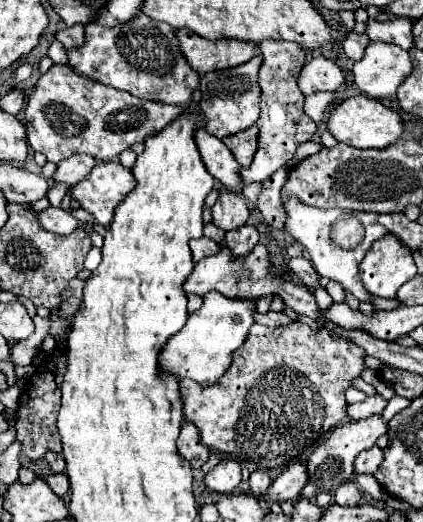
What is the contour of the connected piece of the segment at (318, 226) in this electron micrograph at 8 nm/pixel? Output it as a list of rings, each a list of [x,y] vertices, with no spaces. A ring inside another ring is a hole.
[[[290,199],[288,203],[284,203],[284,209],[286,209],[286,231],[288,231],[298,243],[302,243],[302,245],[306,247],[306,251],[310,253],[310,261],[312,261],[312,265],[316,267],[318,275],[320,275],[320,277],[328,277],[328,279],[332,279],[332,281],[338,281],[338,283],[344,287],[344,291],[356,295],[356,299],[358,299],[360,303],[372,303],[374,295],[362,285],[360,275],[358,275],[358,265],[360,265],[360,261],[364,259],[366,251],[372,247],[372,243],[374,243],[376,239],[382,239],[384,235],[390,233],[386,227],[382,227],[382,225],[378,223],[378,215],[376,215],[376,213],[350,213],[350,211],[340,211],[340,209],[316,209],[316,207],[306,207],[304,203],[300,203],[300,201],[296,201],[296,199]],[[340,217],[356,217],[356,219],[360,219],[360,223],[364,225],[364,231],[366,231],[366,233],[364,233],[364,239],[358,243],[358,247],[354,247],[354,249],[342,249],[342,247],[338,247],[338,245],[332,241],[332,237],[330,237],[330,227],[332,227],[332,223],[334,223],[336,219],[340,219]]]

